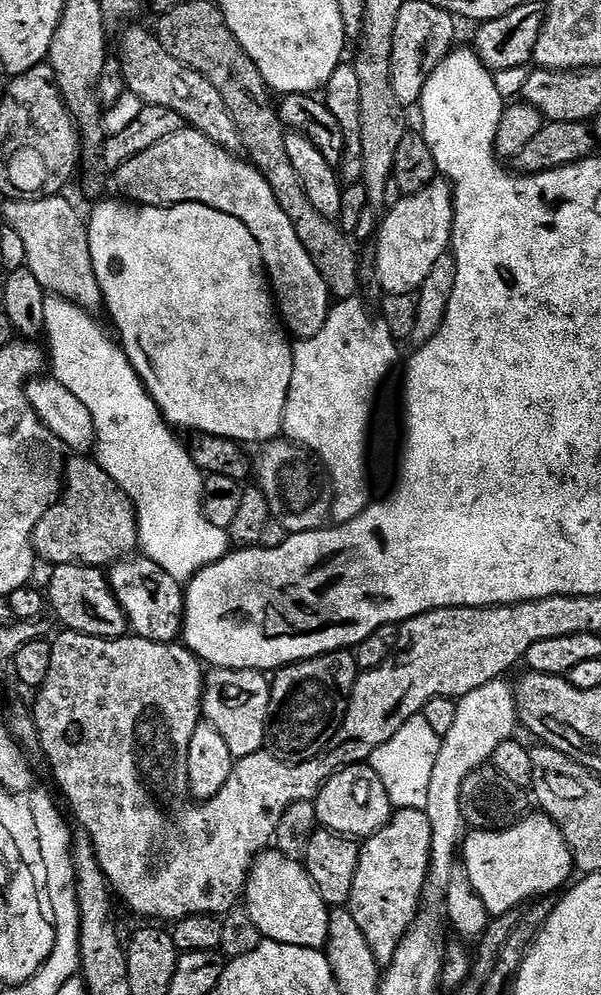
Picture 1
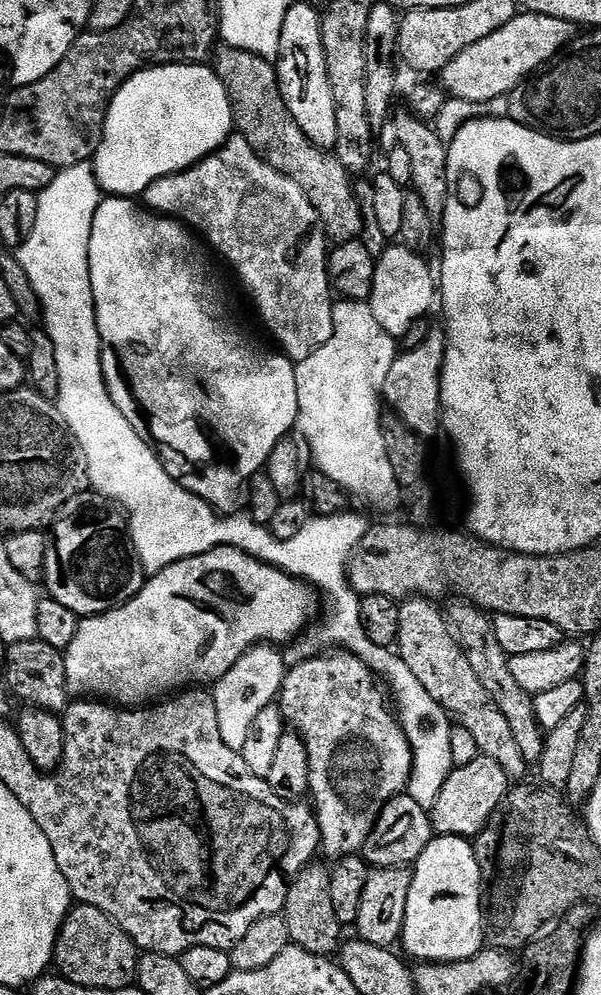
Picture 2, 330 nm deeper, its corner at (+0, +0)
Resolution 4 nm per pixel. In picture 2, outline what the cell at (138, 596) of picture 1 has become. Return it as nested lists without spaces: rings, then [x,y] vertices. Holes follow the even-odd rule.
[[[105,496],[93,497],[80,502],[85,504],[69,507],[51,525],[42,577],[50,599],[62,602],[62,606],[74,610],[81,618],[121,608],[133,600],[146,583],[146,573],[134,550],[125,513]]]

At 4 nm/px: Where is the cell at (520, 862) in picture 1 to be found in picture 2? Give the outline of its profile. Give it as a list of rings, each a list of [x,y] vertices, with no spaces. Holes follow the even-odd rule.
[[[436,836],[416,859],[410,898],[406,898],[403,944],[413,961],[430,964],[468,960],[485,947],[482,881],[471,839]]]

